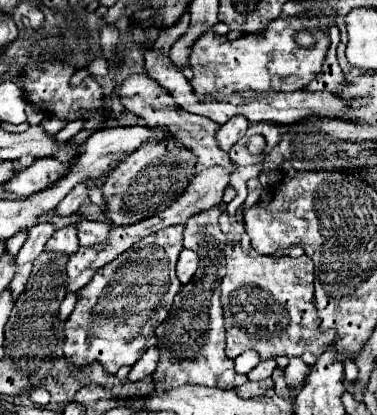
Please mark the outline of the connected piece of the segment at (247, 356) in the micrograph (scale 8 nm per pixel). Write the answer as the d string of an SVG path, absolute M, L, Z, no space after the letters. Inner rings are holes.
M246 350L244 356L236 358L236 372L238 374L248 374L258 362L260 362L258 354L254 354L254 350Z

